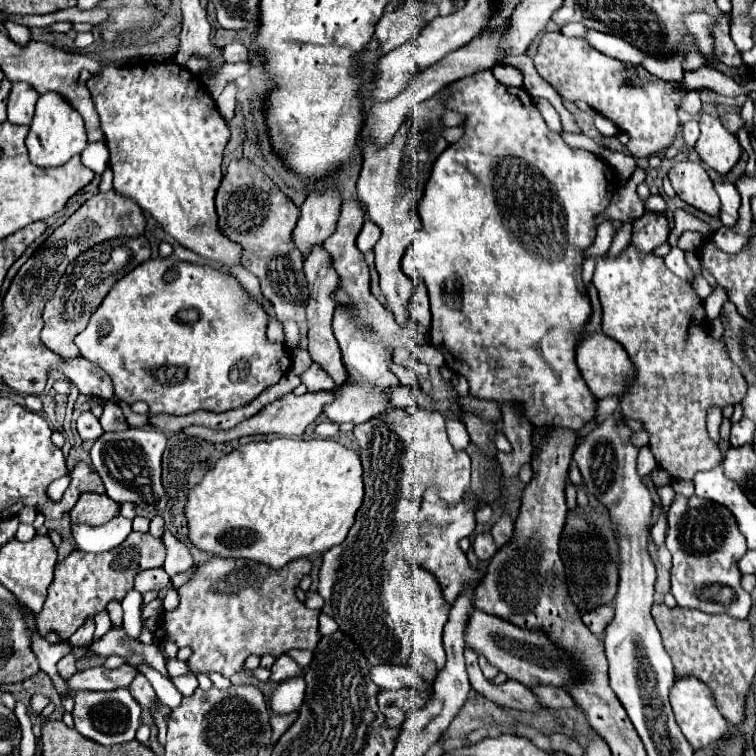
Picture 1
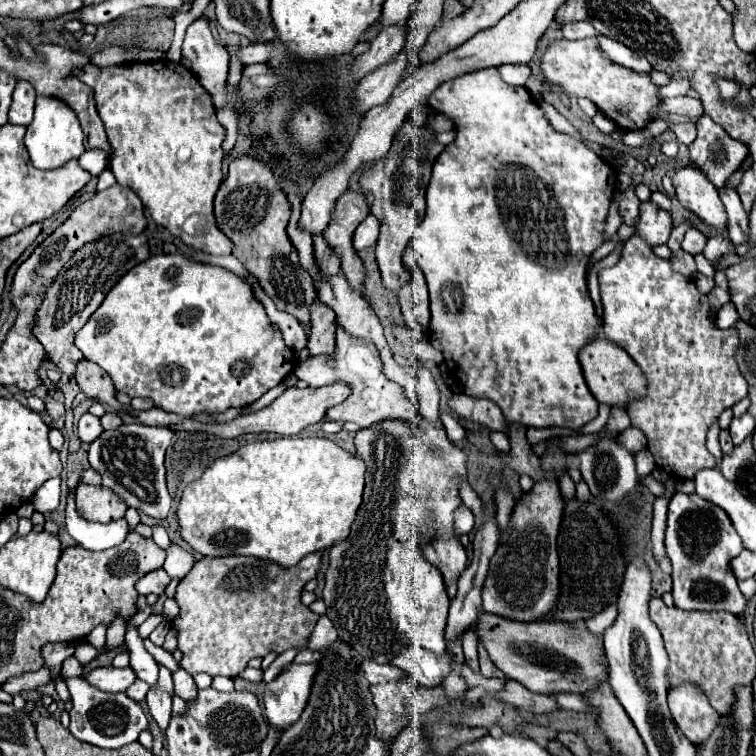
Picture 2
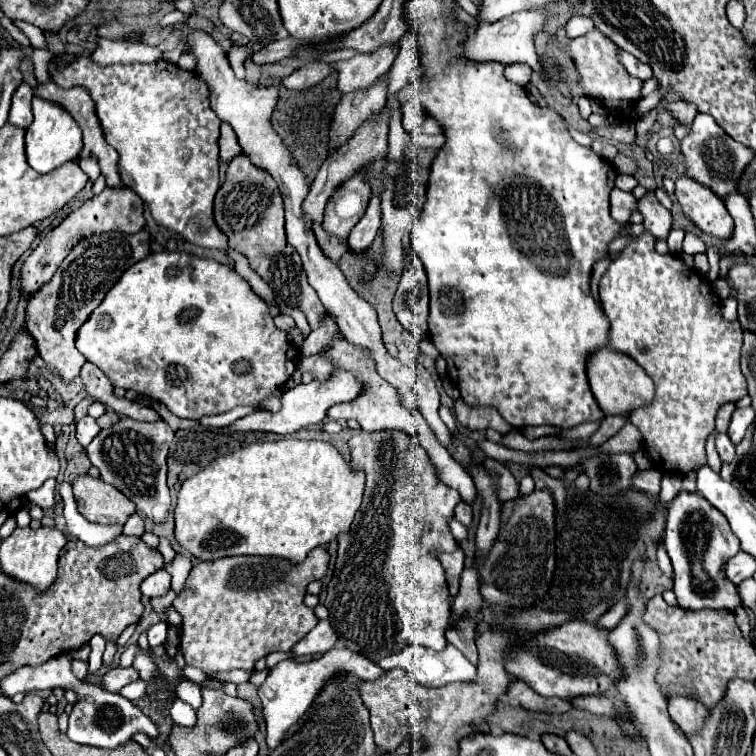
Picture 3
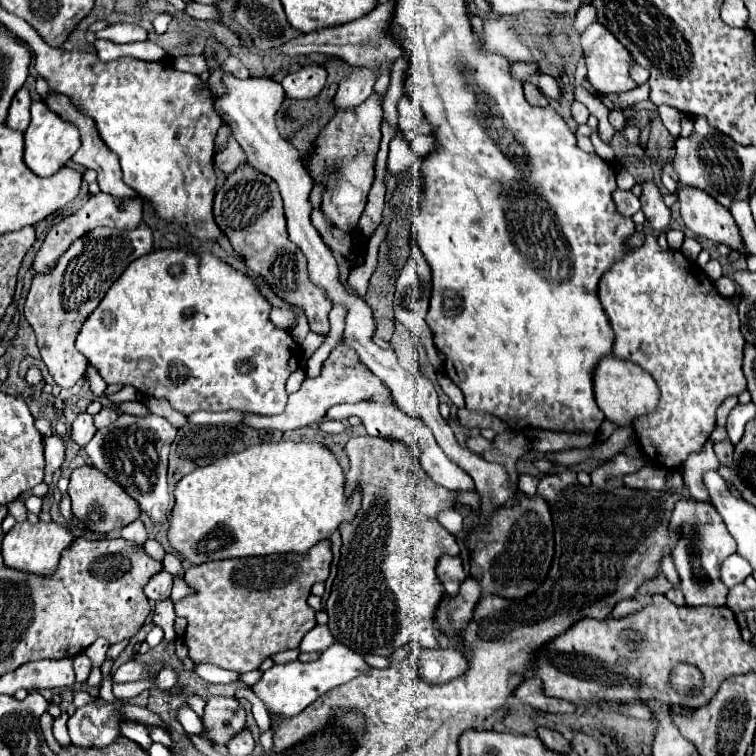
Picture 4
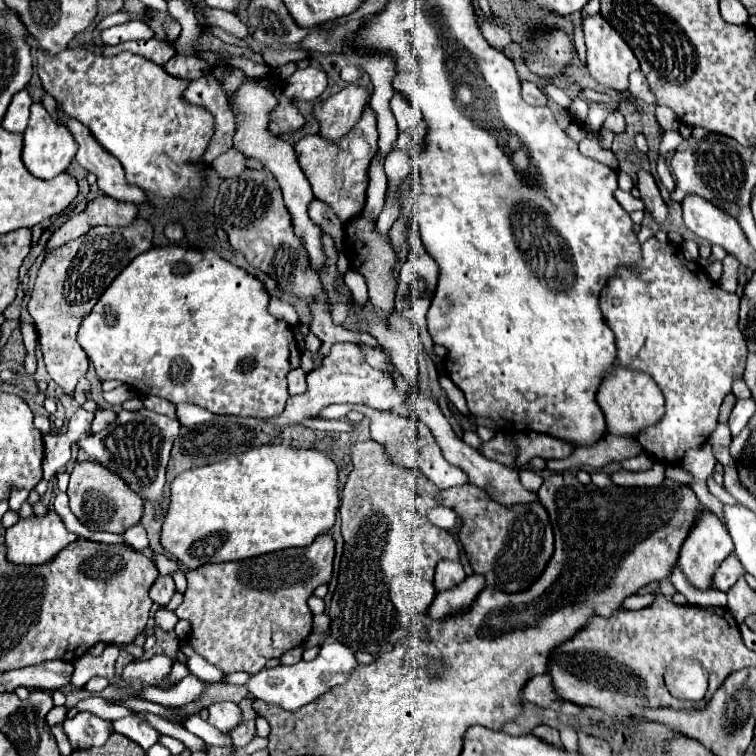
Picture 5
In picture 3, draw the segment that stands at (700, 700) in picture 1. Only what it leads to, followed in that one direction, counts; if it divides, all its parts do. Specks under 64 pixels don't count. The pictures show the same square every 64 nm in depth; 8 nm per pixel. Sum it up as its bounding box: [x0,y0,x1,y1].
[668,696,710,734]

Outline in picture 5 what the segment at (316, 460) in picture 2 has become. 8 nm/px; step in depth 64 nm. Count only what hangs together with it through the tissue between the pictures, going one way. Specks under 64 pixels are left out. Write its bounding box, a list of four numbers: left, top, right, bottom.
[162,444,340,570]

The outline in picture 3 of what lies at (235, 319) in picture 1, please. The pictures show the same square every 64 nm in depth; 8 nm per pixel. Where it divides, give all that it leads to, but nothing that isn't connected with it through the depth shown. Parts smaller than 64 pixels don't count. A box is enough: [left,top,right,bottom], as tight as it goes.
[76,252,298,418]

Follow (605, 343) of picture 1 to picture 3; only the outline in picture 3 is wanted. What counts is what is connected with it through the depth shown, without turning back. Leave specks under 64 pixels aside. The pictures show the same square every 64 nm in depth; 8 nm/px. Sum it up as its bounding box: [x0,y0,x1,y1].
[586,346,654,416]

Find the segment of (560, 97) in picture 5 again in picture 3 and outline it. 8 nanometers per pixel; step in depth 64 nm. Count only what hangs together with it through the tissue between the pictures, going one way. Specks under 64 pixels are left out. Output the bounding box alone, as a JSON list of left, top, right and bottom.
[464,6,548,72]

